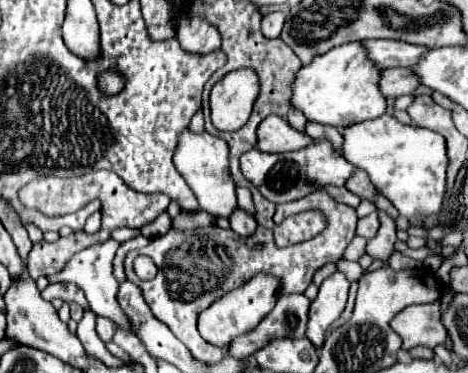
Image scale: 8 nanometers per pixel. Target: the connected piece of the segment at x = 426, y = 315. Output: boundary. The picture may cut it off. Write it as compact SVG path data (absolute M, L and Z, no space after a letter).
M440 301L428 305L408 305L392 319L390 325L402 337L402 349L406 351L420 345L434 349L448 339L442 325Z

